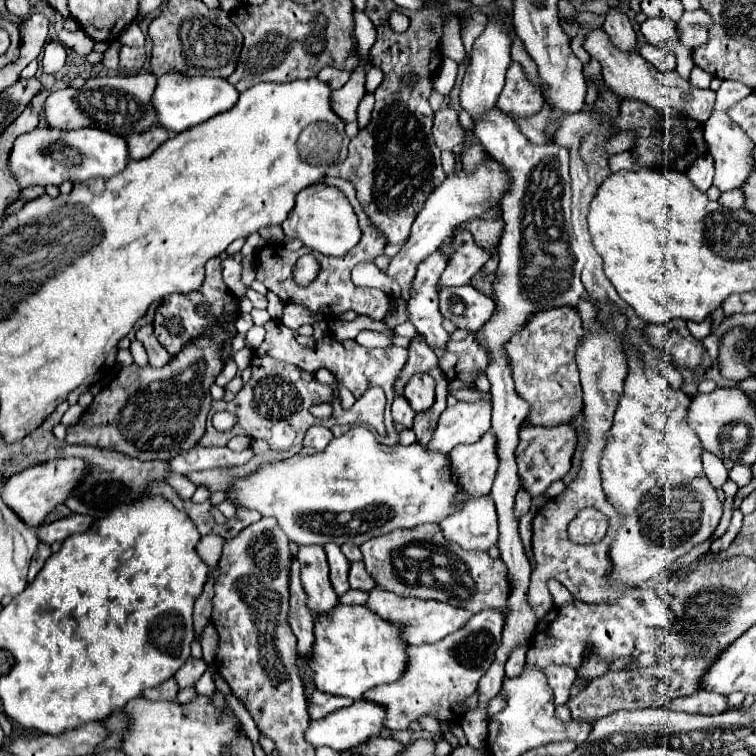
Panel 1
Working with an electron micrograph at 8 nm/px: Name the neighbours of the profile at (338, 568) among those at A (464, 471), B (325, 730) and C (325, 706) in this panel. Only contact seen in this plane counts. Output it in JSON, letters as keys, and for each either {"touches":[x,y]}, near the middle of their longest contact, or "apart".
{"A":"apart","B":"apart","C":"apart"}

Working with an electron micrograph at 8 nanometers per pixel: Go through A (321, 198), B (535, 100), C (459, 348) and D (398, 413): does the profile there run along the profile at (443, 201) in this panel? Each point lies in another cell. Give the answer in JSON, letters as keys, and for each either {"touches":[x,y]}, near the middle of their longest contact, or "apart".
{"A":"apart","B":"apart","C":"apart","D":"apart"}

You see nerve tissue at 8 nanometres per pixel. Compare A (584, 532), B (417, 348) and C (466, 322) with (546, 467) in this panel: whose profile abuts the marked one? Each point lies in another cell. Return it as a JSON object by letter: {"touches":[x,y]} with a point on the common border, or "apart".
{"A":"apart","B":"apart","C":"apart"}

